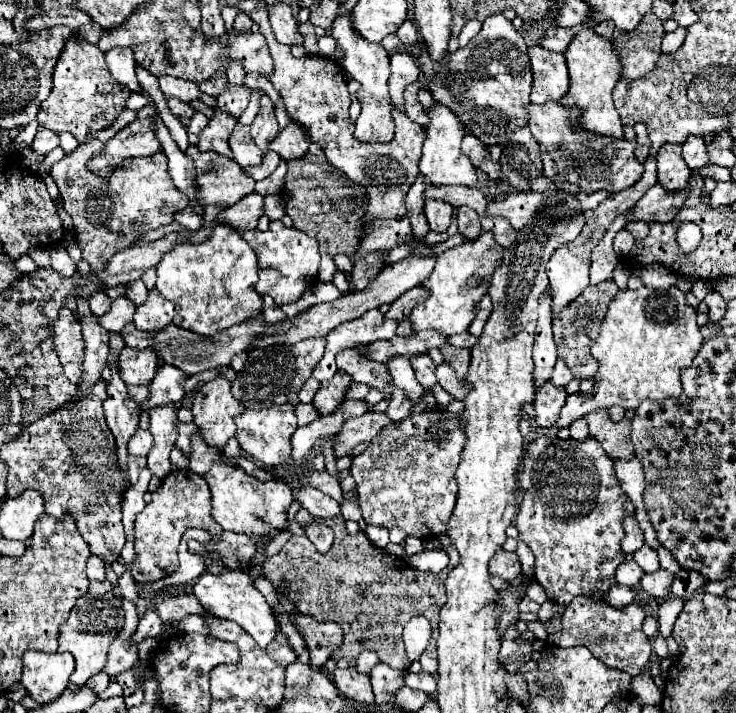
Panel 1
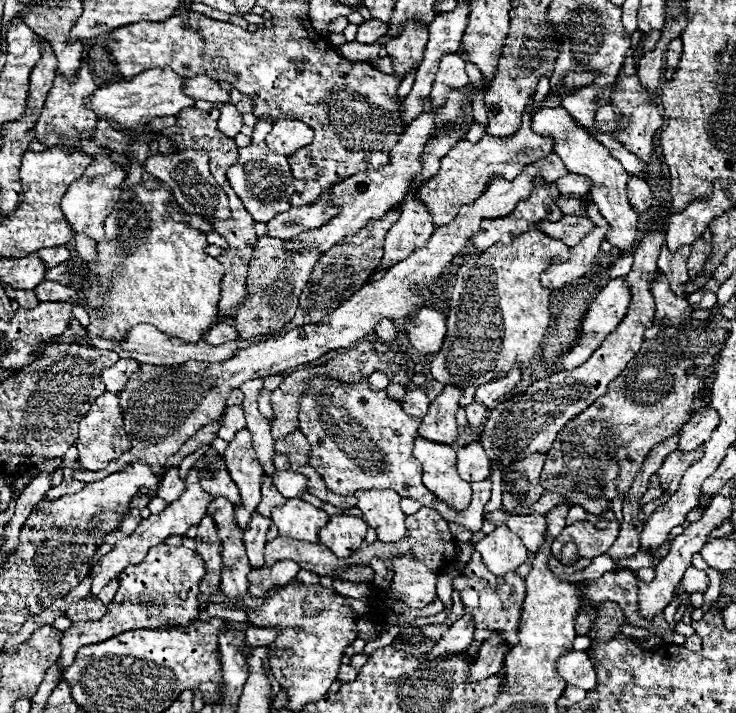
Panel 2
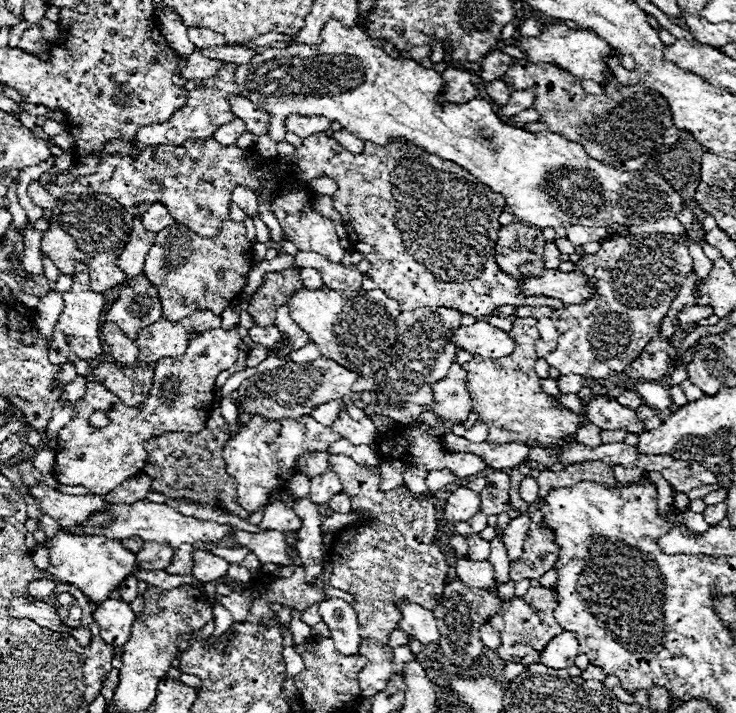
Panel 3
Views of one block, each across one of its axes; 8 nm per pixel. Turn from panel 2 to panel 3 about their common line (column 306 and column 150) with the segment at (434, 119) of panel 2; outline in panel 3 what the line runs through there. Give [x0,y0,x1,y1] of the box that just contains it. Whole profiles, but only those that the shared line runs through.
[116,216,156,278]

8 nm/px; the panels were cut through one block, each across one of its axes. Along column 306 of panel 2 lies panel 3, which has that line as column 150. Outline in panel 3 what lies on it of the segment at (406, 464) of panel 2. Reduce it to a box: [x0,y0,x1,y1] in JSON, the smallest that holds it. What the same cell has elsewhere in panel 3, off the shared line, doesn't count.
[56,326,241,494]

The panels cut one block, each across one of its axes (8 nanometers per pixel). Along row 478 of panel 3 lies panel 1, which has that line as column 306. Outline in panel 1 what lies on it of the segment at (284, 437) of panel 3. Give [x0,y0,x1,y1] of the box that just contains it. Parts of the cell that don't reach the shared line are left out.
[240,220,320,306]

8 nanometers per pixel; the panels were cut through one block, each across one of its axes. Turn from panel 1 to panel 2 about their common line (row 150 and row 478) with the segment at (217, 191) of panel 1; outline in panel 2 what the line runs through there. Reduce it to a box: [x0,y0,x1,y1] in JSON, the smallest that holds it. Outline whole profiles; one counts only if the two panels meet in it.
[90,458,212,596]

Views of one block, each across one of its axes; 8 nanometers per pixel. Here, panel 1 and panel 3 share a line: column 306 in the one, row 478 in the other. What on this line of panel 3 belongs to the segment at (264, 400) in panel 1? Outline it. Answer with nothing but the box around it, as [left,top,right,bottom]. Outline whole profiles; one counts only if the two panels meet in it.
[328,454,448,696]

